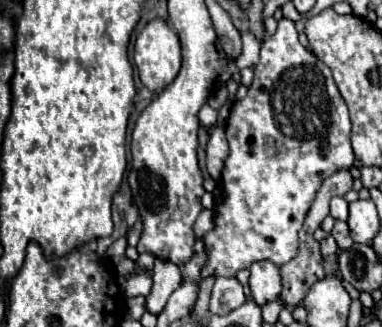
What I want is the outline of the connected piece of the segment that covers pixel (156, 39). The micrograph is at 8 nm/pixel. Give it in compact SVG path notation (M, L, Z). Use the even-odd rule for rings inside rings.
M161 19L151 21L135 41L135 65L141 83L151 91L163 91L181 69L181 47L175 31Z

